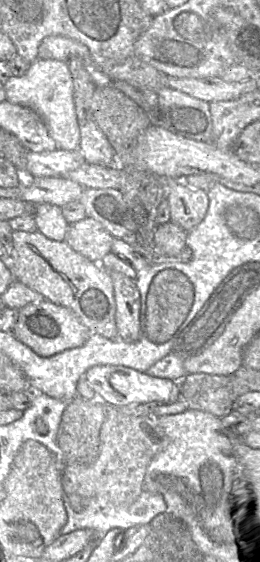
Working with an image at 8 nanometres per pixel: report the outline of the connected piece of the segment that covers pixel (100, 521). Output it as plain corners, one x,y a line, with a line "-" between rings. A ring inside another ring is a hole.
63,490
63,503
67,512
67,522
60,531
60,535
67,534
79,529
91,529
97,536
103,536
110,529
122,528
124,530
136,525
150,524
152,519
167,509
162,494
143,490
137,500
128,507
115,506
103,498
93,498
90,504
82,511
76,512
72,509

